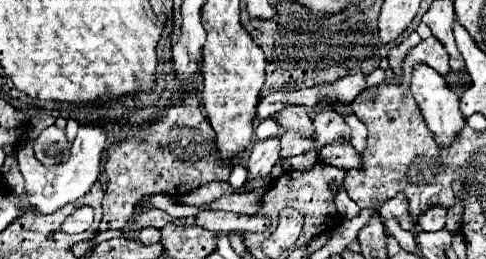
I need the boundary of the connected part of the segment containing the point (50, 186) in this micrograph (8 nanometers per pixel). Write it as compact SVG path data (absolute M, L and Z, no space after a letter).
M82 125L78 129L78 137L72 143L72 155L66 163L60 165L52 165L52 167L44 167L36 161L32 145L26 141L16 157L18 157L18 165L22 167L22 175L26 181L26 195L28 195L28 203L38 209L40 215L50 215L58 209L62 209L68 203L74 203L76 199L84 197L92 185L98 181L100 177L100 161L104 155L104 147L106 147L106 131L100 125Z

